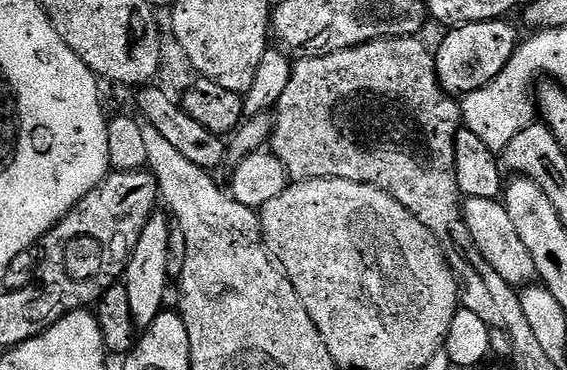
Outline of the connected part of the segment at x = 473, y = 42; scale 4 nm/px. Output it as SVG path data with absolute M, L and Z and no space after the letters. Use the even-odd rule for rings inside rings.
M505 18L489 19L479 23L464 23L445 32L446 36L439 41L434 51L436 77L448 94L465 97L476 93L476 89L484 89L497 75L517 49L520 36L512 24Z

